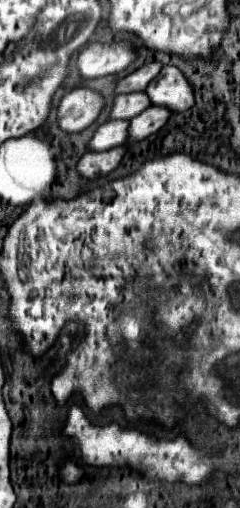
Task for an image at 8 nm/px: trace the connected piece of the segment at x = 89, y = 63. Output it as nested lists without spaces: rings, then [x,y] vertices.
[[[90,43],[80,55],[76,71],[80,79],[96,79],[112,73],[120,73],[134,61],[134,51],[128,43]]]

